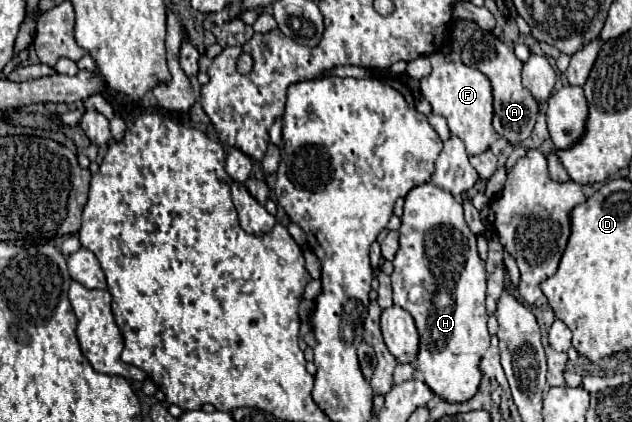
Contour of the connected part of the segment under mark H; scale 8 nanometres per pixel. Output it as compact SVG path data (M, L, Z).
M432 182L416 186L406 196L400 234L400 250L394 258L392 272L392 288L394 288L394 304L402 306L416 320L416 328L420 332L420 352L416 358L416 370L422 372L424 382L434 390L434 394L446 398L448 402L464 402L472 398L478 390L478 382L482 378L478 370L478 362L482 354L490 346L490 334L486 330L486 266L478 256L476 234L468 228L462 204L454 200L454 196Z

